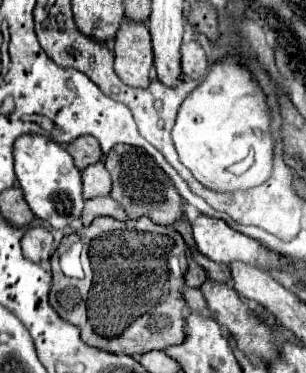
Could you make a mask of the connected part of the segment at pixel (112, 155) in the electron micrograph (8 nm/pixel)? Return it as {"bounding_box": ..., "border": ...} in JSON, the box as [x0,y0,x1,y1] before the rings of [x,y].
{"bounding_box":[106,144,184,226],"border":[[[118,144],[106,156],[106,170],[112,176],[112,198],[126,210],[128,218],[136,220],[148,216],[156,224],[172,226],[184,218],[184,200],[174,188],[170,176],[148,156],[142,148]]]}

